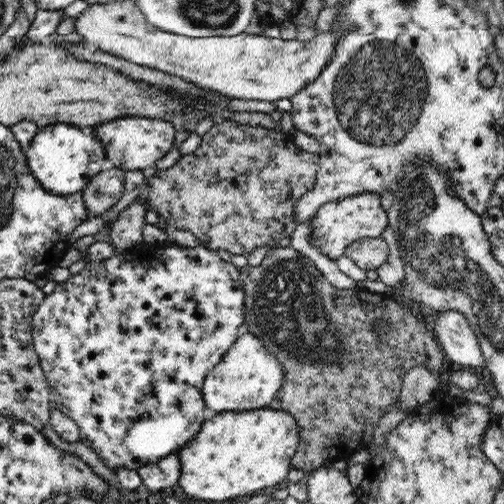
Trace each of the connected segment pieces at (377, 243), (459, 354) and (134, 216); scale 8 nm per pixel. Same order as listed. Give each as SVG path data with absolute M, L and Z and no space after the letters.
M362 238L347 248L346 256L351 258L358 267L372 275L378 266L386 262L388 251L388 246L383 238Z
M455 310L432 312L430 326L450 360L468 368L485 368L477 335L463 314Z
M133 202L128 208L124 209L118 215L118 219L114 221L106 231L107 243L115 248L116 251L128 250L143 241L143 229L145 228L145 216L148 212L146 204Z

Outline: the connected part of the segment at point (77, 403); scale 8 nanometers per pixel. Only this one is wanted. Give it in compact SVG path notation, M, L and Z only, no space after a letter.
M200 245L172 246L161 250L152 248L152 252L148 252L144 258L140 257L138 250L132 250L132 254L128 256L115 252L102 262L90 261L80 273L70 275L66 281L56 284L54 291L44 297L33 314L31 336L40 359L40 366L44 369L51 388L51 398L57 402L58 408L66 416L75 420L79 426L79 440L92 447L110 469L130 467L138 470L146 463L153 463L161 457L174 454L178 448L182 448L187 443L186 440L194 438L196 432L200 430L205 421L204 408L206 408L202 394L203 382L213 366L222 360L223 354L239 338L238 329L244 324L246 293L242 287L241 277L241 270L238 267L224 262L217 252Z

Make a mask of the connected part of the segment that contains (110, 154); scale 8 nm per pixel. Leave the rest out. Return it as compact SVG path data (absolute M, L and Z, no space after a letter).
M148 117L115 118L89 130L100 141L108 166L114 166L125 172L142 171L154 165L156 160L160 160L170 150L176 134L176 129L170 121Z

